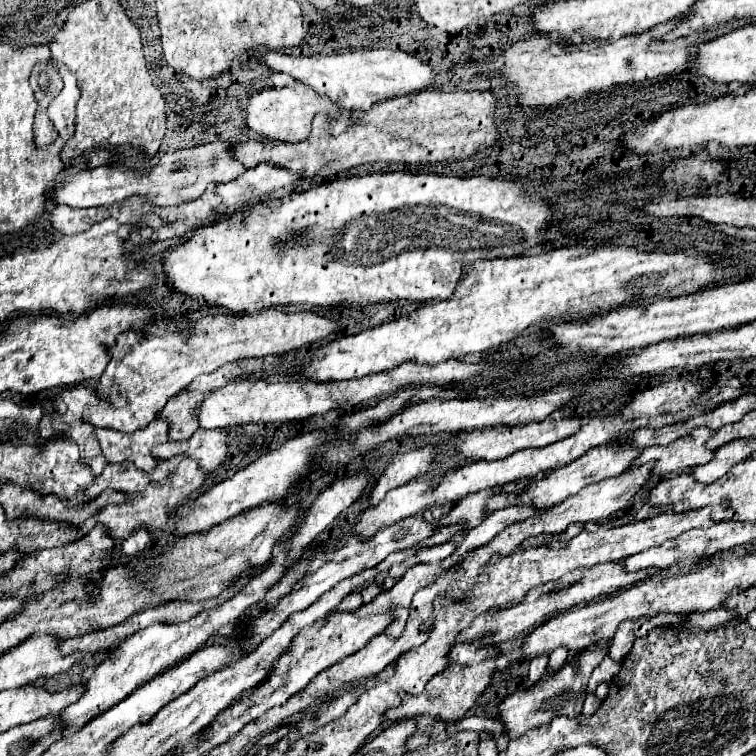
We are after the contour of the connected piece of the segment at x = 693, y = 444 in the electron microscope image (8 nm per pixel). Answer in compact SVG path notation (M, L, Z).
M699 427L691 435L679 439L675 443L669 443L665 447L647 447L641 451L641 455L637 459L633 459L629 469L635 469L643 463L653 463L651 473L649 473L651 479L685 473L711 459L713 451L705 449L705 441L711 435L713 435L713 431L707 431L707 427Z

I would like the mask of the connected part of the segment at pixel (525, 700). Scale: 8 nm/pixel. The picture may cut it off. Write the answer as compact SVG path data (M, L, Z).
M607 645L605 647L591 647L589 651L579 655L579 673L577 675L573 673L571 665L565 665L561 671L557 671L555 675L547 675L531 689L519 689L513 695L505 697L505 701L499 705L499 715L505 723L505 729L511 735L511 739L523 735L529 729L549 723L551 717L555 717L555 715L579 715L581 705L585 701L585 687L591 677L591 671L593 671L593 667L597 667L601 663L605 653L607 653Z

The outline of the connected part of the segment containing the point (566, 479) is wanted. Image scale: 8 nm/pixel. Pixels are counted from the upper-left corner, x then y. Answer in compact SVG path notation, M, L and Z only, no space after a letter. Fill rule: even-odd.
M617 441L613 443L607 443L607 445L599 445L591 451L587 451L585 455L581 455L579 459L575 459L573 463L567 463L555 471L549 473L549 477L541 477L541 479L531 479L531 483L523 489L523 493L519 495L507 495L507 493L499 493L499 495L493 495L489 497L489 503L487 503L487 509L503 509L507 505L529 505L529 507L535 507L535 509L541 509L545 511L547 507L555 505L555 503L561 503L563 499L567 499L569 495L581 491L585 485L589 483L597 483L601 479L607 479L607 477L615 477L619 473L623 473L627 469L627 463L631 463L631 459L635 455L639 455L641 449L637 447L617 447Z

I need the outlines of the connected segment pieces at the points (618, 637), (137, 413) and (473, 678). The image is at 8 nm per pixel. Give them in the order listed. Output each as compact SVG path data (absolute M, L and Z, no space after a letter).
M663 613L663 615L657 615L657 617L649 619L649 621L645 621L645 619L639 619L639 621L623 621L617 627L613 639L609 641L609 645L611 645L609 647L609 656L614 661L623 661L629 654L629 651L631 651L637 637L647 635L647 631L653 629L653 627L661 627L661 625L667 625L671 621L675 623L675 619L683 619L683 615L665 615Z
M269 307L251 315L207 315L197 319L189 333L175 333L173 325L149 327L149 331L143 333L123 333L119 335L117 343L109 347L111 363L107 365L105 373L101 375L101 383L97 385L97 393L109 401L87 407L87 411L83 411L83 419L95 427L133 433L155 421L165 403L183 387L187 387L197 375L211 373L229 361L285 355L331 335L339 335L339 321L339 317L317 315L313 311L285 313L279 307Z
M469 643L455 645L453 651L449 651L449 665L439 675L433 675L429 683L425 685L425 691L417 697L413 697L413 717L421 715L433 715L443 721L457 721L465 715L469 707L479 699L479 695L485 691L485 687L491 681L495 665L497 651L493 647L471 647Z

